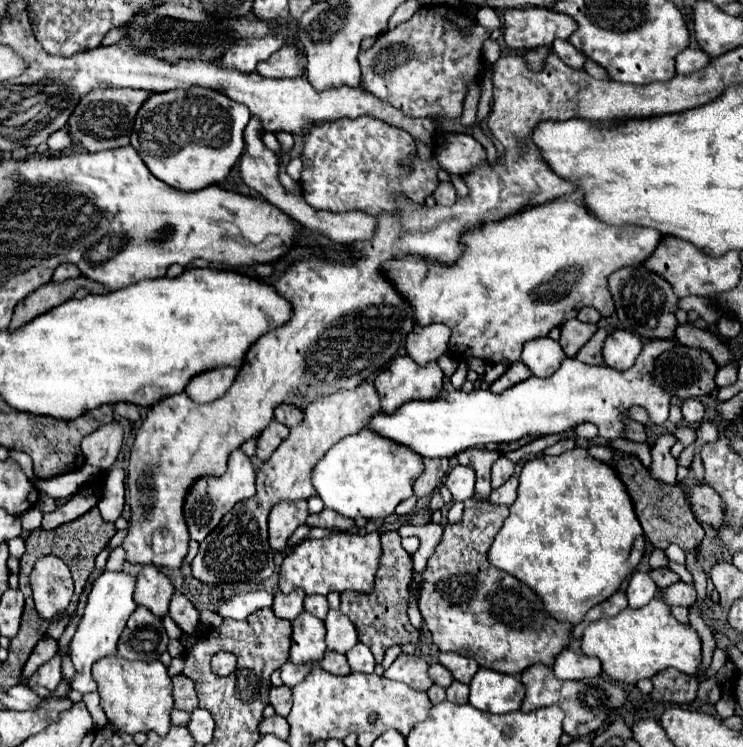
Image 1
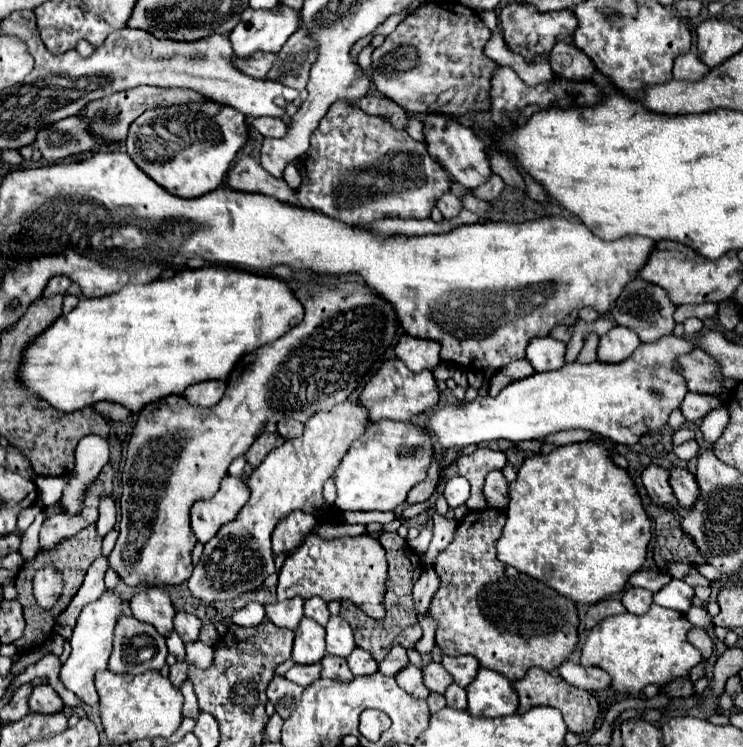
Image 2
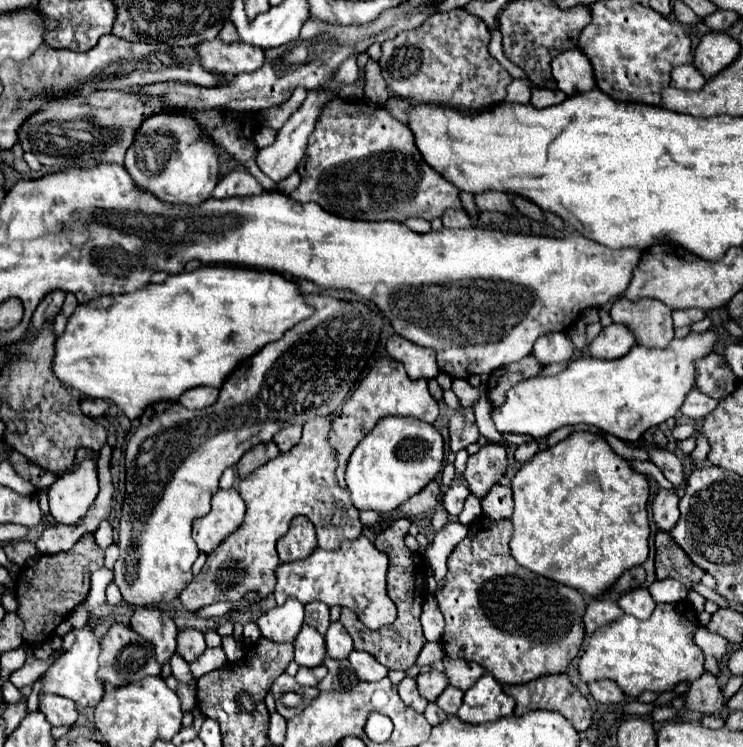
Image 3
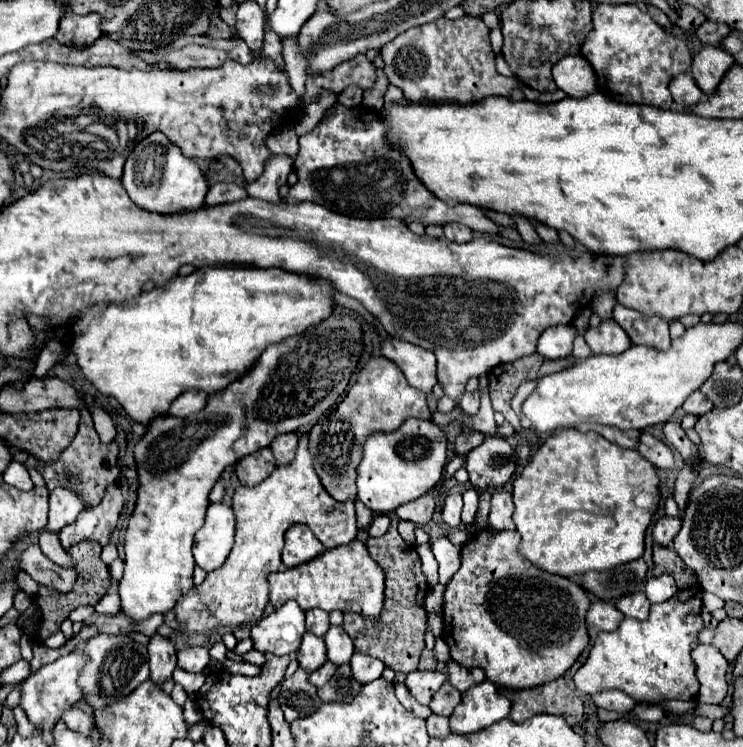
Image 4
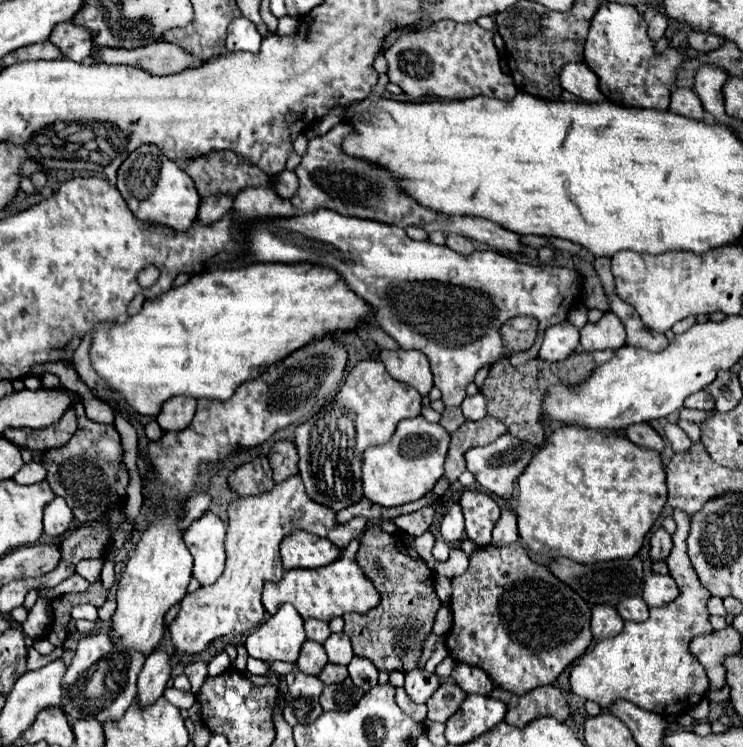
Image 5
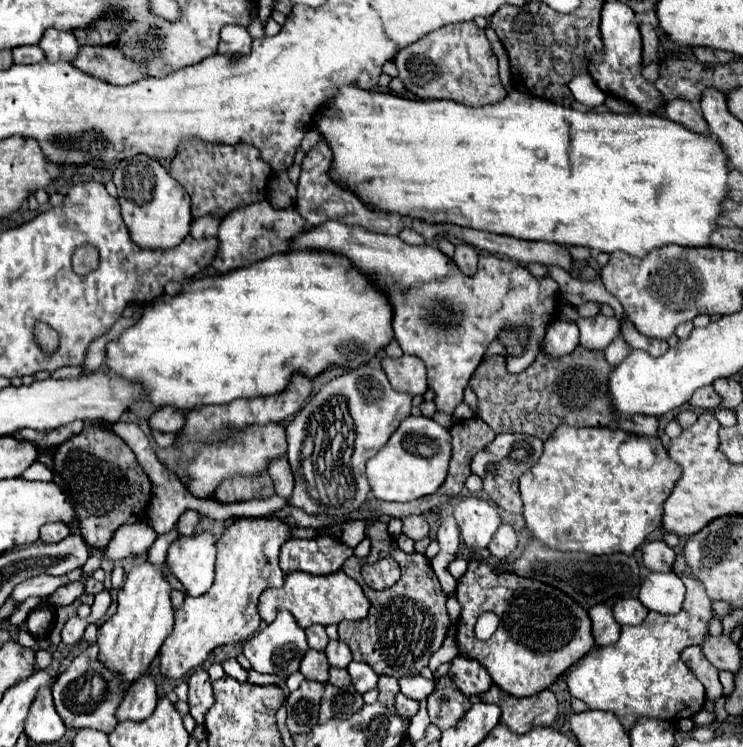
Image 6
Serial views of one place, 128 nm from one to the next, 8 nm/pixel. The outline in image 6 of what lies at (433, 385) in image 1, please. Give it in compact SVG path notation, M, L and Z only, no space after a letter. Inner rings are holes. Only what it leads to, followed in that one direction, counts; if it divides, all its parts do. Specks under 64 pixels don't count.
M368 364L360 366L354 372L342 374L340 378L334 378L326 386L322 386L320 392L308 400L308 404L294 416L294 420L286 428L288 462L292 466L296 484L292 500L284 504L298 506L312 516L344 516L360 508L360 504L364 504L364 500L370 494L370 484L364 472L366 460L386 446L390 434L410 414L410 408L412 408L412 396L396 392L390 386L386 374L382 370L370 368Z

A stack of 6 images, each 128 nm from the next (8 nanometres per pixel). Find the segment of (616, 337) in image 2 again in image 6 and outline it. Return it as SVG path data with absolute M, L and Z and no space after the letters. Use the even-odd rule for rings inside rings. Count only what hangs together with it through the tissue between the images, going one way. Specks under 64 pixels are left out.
M604 314L594 318L578 318L576 324L580 328L580 344L588 350L604 350L620 334L620 322Z

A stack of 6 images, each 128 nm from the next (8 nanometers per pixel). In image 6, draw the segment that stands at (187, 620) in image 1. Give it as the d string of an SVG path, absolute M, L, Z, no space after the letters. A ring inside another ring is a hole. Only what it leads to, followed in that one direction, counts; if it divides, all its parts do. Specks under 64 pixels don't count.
M196 670L190 680L188 680L190 692L188 692L188 704L190 704L190 716L196 720L198 726L204 724L206 712L214 704L214 694L212 694L212 684L208 678L206 670Z

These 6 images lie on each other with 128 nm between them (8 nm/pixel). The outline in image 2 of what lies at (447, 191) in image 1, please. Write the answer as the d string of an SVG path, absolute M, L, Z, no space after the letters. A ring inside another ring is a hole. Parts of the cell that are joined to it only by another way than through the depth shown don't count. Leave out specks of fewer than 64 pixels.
M446 192L440 200L438 200L438 210L442 212L444 220L452 220L458 216L458 212L462 210L462 202L452 194L452 192Z

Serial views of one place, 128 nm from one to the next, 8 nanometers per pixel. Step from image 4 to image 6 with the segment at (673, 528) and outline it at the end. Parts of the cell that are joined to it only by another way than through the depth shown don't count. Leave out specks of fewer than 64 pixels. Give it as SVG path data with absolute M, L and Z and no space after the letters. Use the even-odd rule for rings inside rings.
M662 540L644 544L644 566L654 572L672 572L674 558L674 550L668 548Z

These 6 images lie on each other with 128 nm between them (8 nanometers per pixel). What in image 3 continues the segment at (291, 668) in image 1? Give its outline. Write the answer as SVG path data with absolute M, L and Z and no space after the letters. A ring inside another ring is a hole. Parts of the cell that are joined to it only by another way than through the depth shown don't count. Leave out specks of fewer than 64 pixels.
M324 664L322 666L316 666L316 668L300 668L298 674L296 674L296 680L304 686L318 686L318 682L326 676L326 668Z

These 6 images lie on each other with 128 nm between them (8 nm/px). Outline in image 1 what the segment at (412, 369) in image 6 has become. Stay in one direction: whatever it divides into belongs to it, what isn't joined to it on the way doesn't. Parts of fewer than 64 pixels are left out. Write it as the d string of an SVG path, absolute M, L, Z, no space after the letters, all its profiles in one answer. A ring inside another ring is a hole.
M444 324L432 326L414 326L414 330L406 338L406 354L418 364L426 366L428 362L438 360L448 352L448 328Z

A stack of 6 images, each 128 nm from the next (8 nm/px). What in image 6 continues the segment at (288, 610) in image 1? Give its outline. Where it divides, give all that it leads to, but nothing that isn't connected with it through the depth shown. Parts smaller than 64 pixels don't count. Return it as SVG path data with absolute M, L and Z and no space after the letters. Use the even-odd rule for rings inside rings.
M284 610L278 612L272 624L264 626L244 644L244 656L250 660L252 670L260 674L274 674L284 680L300 668L300 660L304 658L306 650L308 650L308 642L306 642L304 630L296 624L296 620L292 620L292 614Z

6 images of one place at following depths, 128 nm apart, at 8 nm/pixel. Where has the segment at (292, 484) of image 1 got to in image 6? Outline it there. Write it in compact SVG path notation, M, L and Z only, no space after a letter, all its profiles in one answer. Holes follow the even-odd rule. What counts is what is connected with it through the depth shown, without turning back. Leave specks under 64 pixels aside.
M240 518L224 530L216 542L216 576L212 588L198 598L186 596L182 606L174 612L174 632L160 650L162 676L178 680L200 666L214 648L246 642L254 636L260 626L260 616L256 612L258 596L268 588L280 588L284 584L284 572L278 566L278 550L290 538L290 530L288 524L276 518Z

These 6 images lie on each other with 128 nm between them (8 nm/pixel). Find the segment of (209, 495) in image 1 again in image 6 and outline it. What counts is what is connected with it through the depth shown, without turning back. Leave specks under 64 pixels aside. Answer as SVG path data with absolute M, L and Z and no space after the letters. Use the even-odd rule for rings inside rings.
M200 532L190 538L182 536L174 540L166 554L166 566L174 578L178 578L186 590L186 596L202 596L212 586L212 568L216 562L216 536Z

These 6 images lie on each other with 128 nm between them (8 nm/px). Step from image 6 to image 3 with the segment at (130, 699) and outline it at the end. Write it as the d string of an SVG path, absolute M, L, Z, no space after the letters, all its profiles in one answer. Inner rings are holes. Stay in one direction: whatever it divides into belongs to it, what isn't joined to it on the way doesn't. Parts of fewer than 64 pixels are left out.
M136 608L130 620L136 632L144 636L150 644L154 644L158 664L170 662L176 650L176 634L178 628L170 614L160 608Z

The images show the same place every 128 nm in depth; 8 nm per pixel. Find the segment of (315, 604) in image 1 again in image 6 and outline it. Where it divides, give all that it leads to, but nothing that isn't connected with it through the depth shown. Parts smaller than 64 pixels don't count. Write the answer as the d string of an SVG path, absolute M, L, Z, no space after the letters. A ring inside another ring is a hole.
M312 624L306 630L306 636L308 636L310 648L314 648L314 650L324 650L326 644L328 644L328 636L324 632L324 626L320 626L320 624Z

